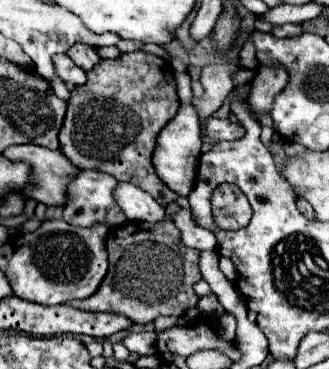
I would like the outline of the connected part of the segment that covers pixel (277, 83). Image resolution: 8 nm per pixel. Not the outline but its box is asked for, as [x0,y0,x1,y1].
[250,65,288,115]

